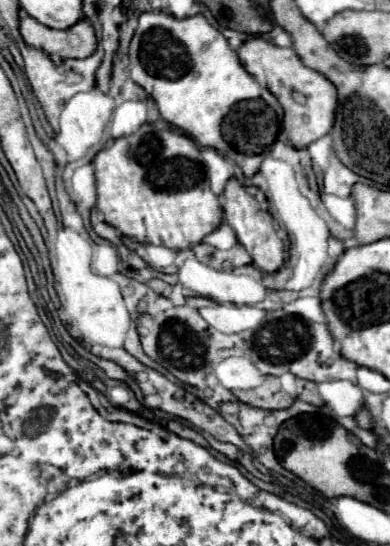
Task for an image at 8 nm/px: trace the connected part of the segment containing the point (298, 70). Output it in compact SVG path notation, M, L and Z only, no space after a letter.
M264 37L248 39L238 49L238 57L244 69L280 101L284 109L284 131L296 149L304 149L312 141L328 135L334 125L334 113L338 105L336 87L332 81L328 81L322 73L308 69L292 49L276 47Z

